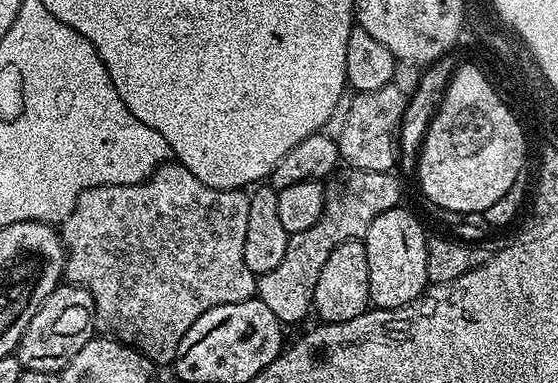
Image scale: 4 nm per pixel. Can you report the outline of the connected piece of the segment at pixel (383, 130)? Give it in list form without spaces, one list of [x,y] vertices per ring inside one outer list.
[[[396,86],[377,88],[373,92],[358,92],[351,99],[349,117],[345,129],[337,139],[339,157],[352,170],[369,172],[391,172],[399,161],[399,130],[405,116],[408,95]]]

